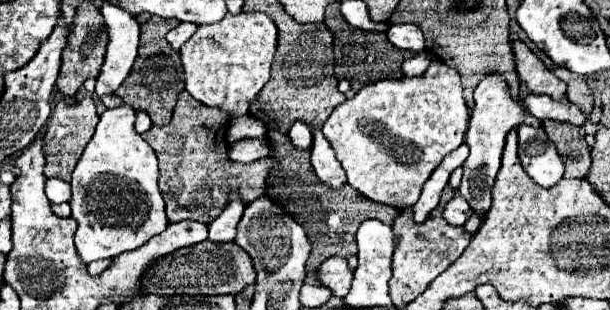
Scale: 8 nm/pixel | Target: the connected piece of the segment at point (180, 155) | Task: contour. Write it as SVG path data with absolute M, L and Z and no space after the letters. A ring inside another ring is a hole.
M183 90L175 104L171 124L153 126L145 134L141 134L143 140L149 142L149 146L155 150L159 158L161 166L159 188L163 192L169 222L197 220L209 224L225 210L231 192L235 192L243 204L249 204L259 196L263 196L265 178L269 170L277 166L277 162L273 162L271 158L261 158L259 162L253 164L237 164L229 160L227 154L221 154L223 148L229 150L223 132L225 126L229 126L229 120L231 120L229 114L223 114L223 110L209 108L197 102L187 90Z

